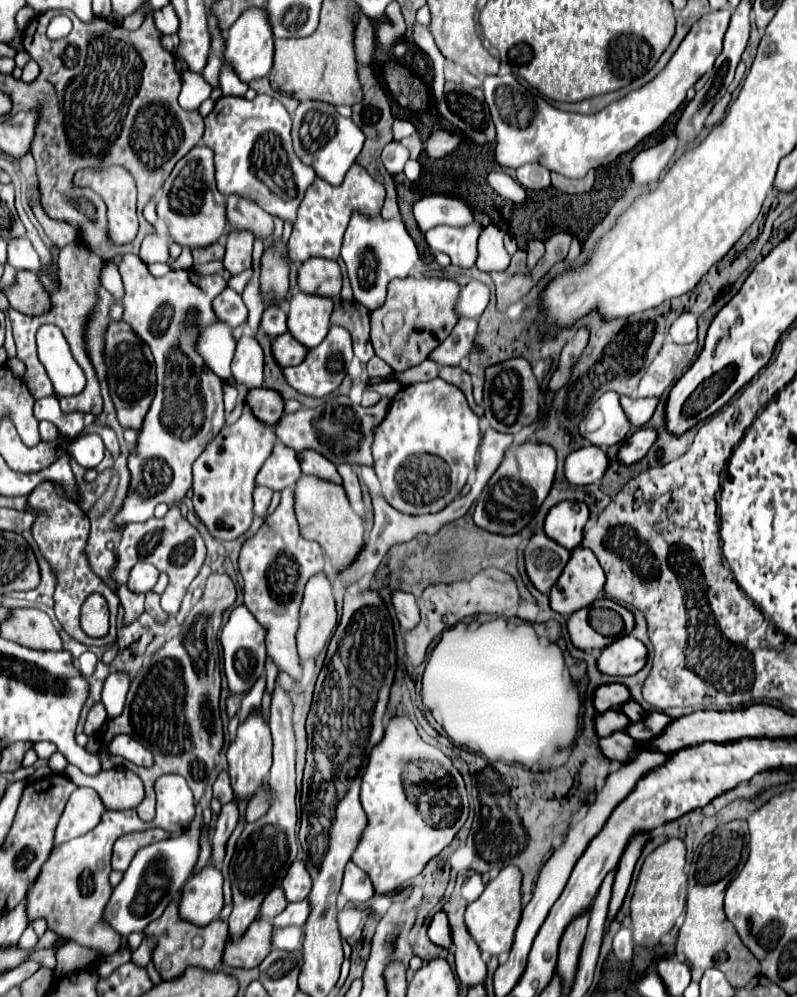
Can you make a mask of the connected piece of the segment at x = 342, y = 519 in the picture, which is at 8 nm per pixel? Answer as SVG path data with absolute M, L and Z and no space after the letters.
M301 476L299 484L295 484L295 512L303 538L321 544L335 574L341 574L347 566L351 566L365 548L363 520L353 512L343 486L319 480L315 476Z

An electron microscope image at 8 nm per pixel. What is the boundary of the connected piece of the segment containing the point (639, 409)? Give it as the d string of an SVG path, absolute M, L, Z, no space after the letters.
M621 396L621 404L623 410L627 412L631 426L637 430L641 426L645 426L649 422L649 418L653 416L659 398L629 398L629 396Z

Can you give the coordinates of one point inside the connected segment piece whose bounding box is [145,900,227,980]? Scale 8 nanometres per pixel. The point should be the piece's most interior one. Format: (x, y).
(180, 944)

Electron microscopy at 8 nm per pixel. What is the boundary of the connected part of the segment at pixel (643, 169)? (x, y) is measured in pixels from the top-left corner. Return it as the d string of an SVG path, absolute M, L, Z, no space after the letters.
M669 136L661 144L635 154L635 158L631 162L633 186L655 184L659 180L661 170L665 170L667 162L673 158L675 152L677 152L677 140L675 140L675 136Z

